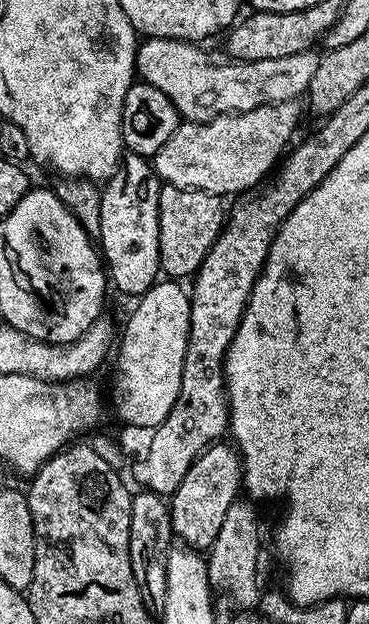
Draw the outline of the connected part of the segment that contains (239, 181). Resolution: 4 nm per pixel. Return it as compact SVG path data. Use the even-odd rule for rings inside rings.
M300 100L284 101L255 107L246 113L224 113L223 116L210 121L182 123L175 135L171 135L171 139L167 139L167 143L163 143L161 150L151 158L152 172L156 173L164 184L174 185L180 189L202 189L218 195L241 193L249 188L252 190L274 172L275 166L290 148L289 140L301 121L301 105Z

